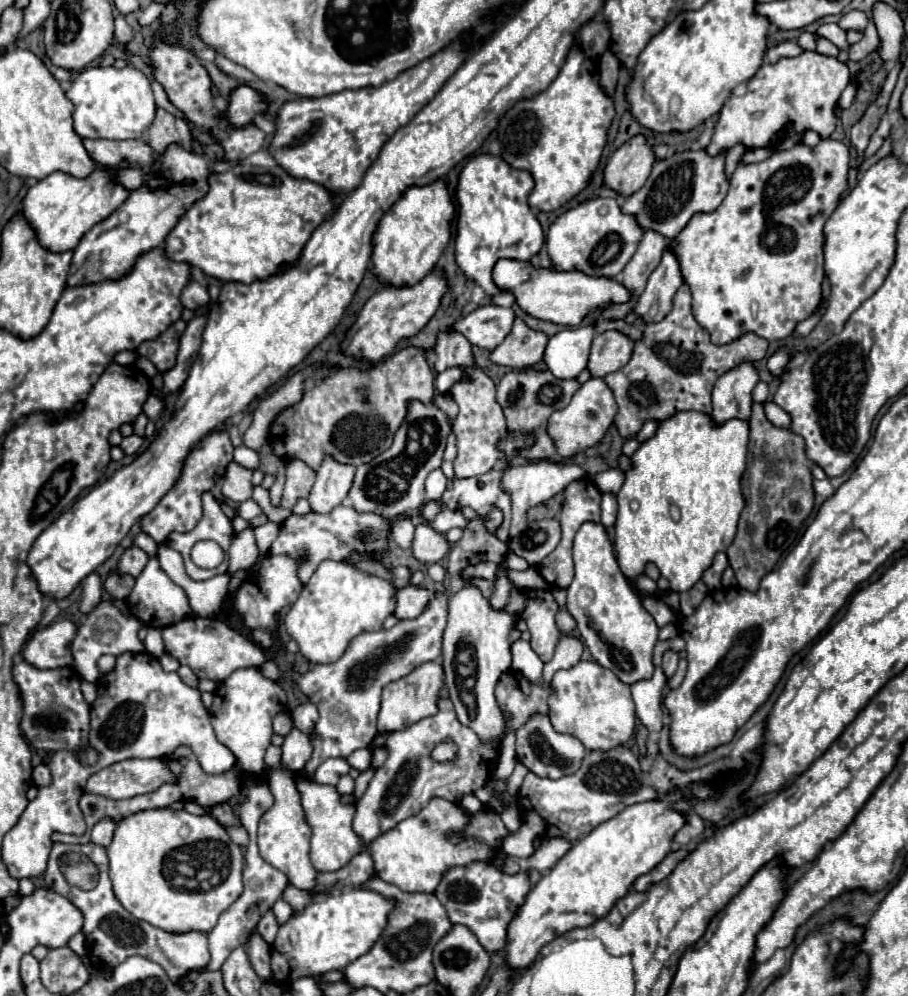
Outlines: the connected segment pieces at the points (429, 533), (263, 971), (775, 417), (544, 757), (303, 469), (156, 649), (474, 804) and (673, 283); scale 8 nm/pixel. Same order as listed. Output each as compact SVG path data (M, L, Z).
M418 524L410 550L416 560L434 564L450 550L450 546L448 546L448 540L442 534L438 534L432 526Z
M252 934L246 948L248 948L250 964L256 970L256 974L262 980L274 980L274 974L270 968L270 946L258 934Z
M764 402L764 412L766 412L766 418L778 426L778 428L788 428L790 426L790 416L774 402Z
M534 714L516 732L516 754L518 760L526 764L534 774L542 778L562 778L566 774L574 774L580 768L582 758L586 756L586 748L578 738L556 732L546 714Z
M288 458L285 469L286 481L280 506L292 508L298 498L306 498L306 494L310 492L310 486L314 482L314 470L298 458Z
M148 628L148 636L146 636L144 644L146 644L146 652L156 656L156 658L166 654L164 640L162 640L162 630L158 630L158 628Z
M474 794L464 796L464 798L460 800L460 806L462 806L462 810L466 810L468 814L474 814L474 812L478 812L478 810L482 808L482 804L478 802L478 798L476 798Z
M668 246L662 254L660 264L654 268L654 272L648 278L646 290L642 292L636 314L640 314L644 320L652 318L652 312L656 310L656 318L664 318L670 312L670 302L674 298L674 290L682 286L682 272L680 272L680 262L674 250Z

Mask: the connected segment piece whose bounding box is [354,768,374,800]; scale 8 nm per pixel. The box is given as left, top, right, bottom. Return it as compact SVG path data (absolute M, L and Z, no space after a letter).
M368 768L368 770L364 770L358 778L356 778L356 790L354 790L354 798L358 800L364 792L366 792L366 788L368 788L368 782L372 780L372 776L374 776L374 772Z

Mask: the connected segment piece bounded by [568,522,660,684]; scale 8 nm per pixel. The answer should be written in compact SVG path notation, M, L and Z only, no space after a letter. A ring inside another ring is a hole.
M584 522L580 526L574 538L574 564L576 576L568 586L568 610L594 660L612 670L626 684L652 678L652 652L660 628L642 606L640 594L634 592L628 578L622 574L614 556L614 546L602 524Z

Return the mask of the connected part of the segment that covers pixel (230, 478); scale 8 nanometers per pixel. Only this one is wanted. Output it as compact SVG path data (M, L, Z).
M230 462L224 476L224 498L234 502L244 502L252 496L252 470Z

